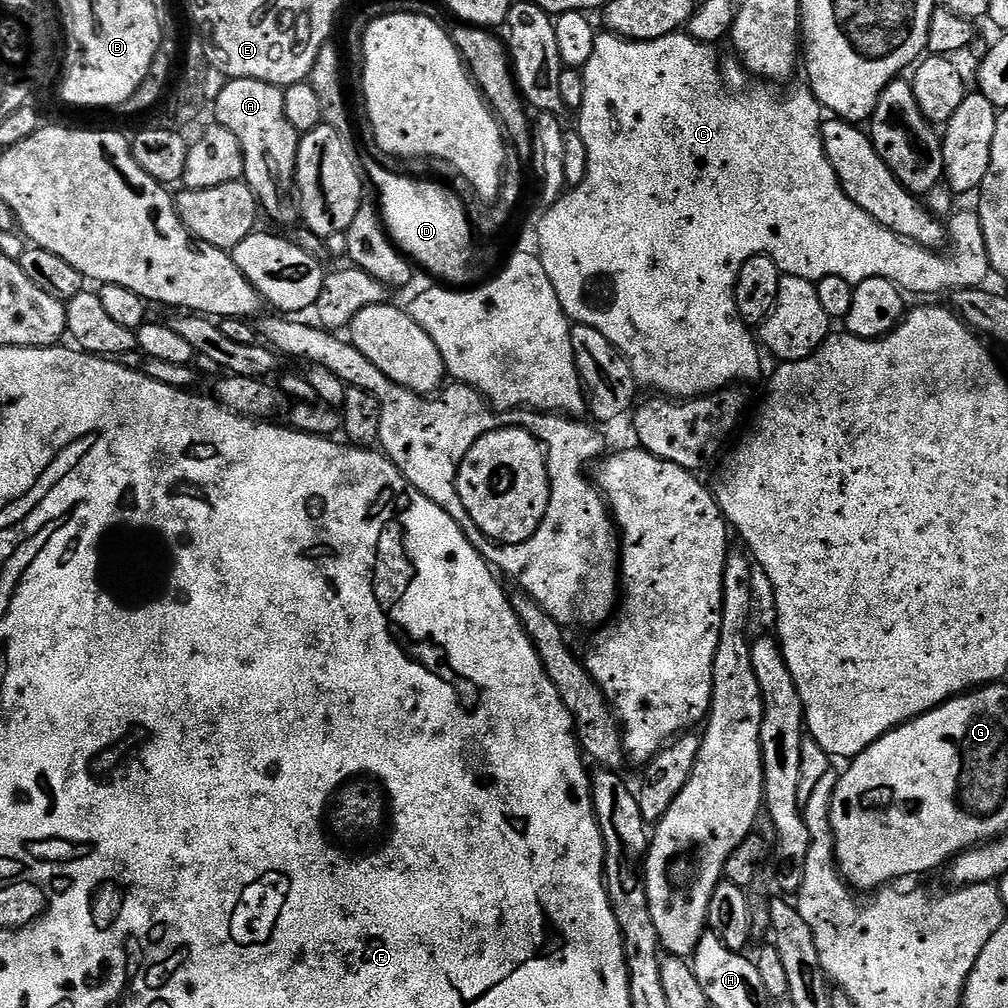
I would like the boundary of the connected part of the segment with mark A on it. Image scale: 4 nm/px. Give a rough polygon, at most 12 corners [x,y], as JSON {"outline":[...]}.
{"outline":[[229,79],[215,123],[242,146],[244,175],[276,224],[300,220],[284,89]]}

